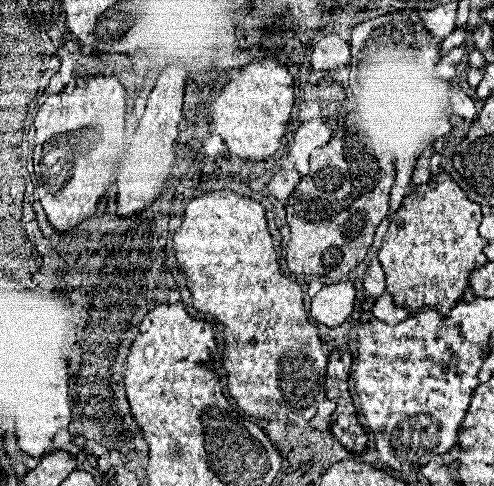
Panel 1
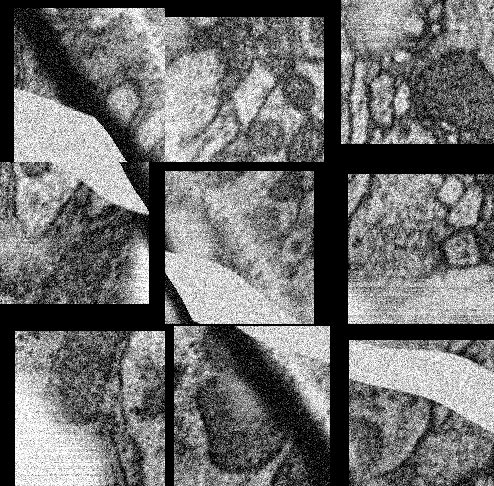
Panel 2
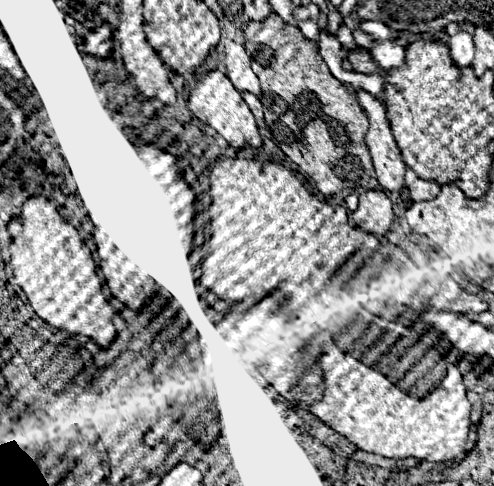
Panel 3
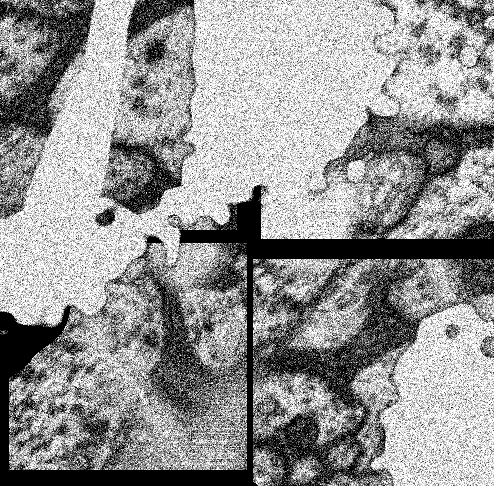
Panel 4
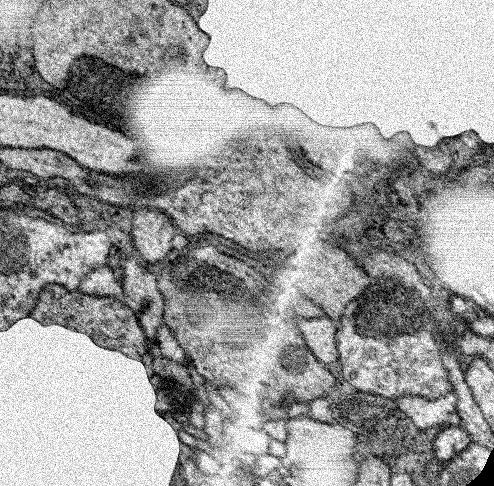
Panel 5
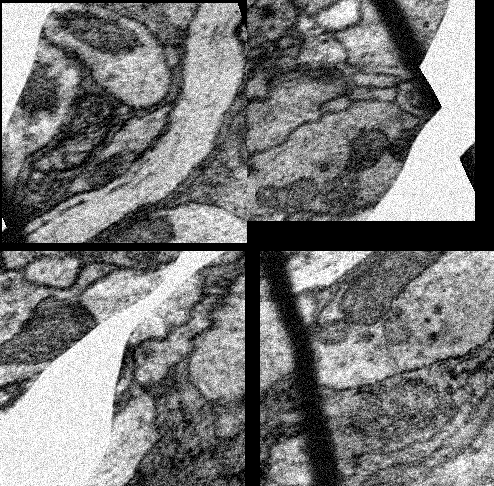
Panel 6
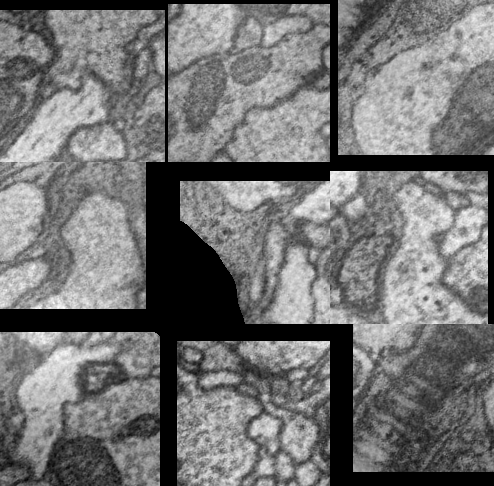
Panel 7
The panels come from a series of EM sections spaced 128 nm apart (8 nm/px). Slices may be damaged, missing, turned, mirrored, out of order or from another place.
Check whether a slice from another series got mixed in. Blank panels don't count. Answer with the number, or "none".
4

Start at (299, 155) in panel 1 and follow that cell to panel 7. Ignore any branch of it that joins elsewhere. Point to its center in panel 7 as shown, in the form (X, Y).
(272, 34)

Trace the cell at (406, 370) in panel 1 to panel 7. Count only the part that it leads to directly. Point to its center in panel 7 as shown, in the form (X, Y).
(417, 302)

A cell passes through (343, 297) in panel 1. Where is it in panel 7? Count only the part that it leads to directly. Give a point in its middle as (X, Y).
(103, 142)

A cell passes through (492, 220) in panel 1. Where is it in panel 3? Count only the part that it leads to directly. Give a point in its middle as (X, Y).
(464, 49)

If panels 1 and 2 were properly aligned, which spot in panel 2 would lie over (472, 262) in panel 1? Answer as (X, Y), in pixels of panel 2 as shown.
(439, 225)

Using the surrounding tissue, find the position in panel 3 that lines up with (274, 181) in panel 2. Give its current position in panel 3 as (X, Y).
(333, 133)

